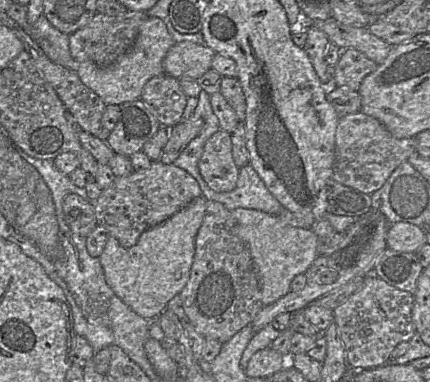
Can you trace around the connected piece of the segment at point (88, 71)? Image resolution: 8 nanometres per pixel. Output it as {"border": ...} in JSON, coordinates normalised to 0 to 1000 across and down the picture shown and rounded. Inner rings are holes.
{"border":[[[347,42],[330,60],[305,128],[272,160],[247,175],[228,173],[214,160],[195,160],[179,170],[179,194],[191,217],[230,249],[247,275],[281,275],[328,257],[340,215],[381,191],[377,162],[402,115],[405,107],[379,52]]]}

